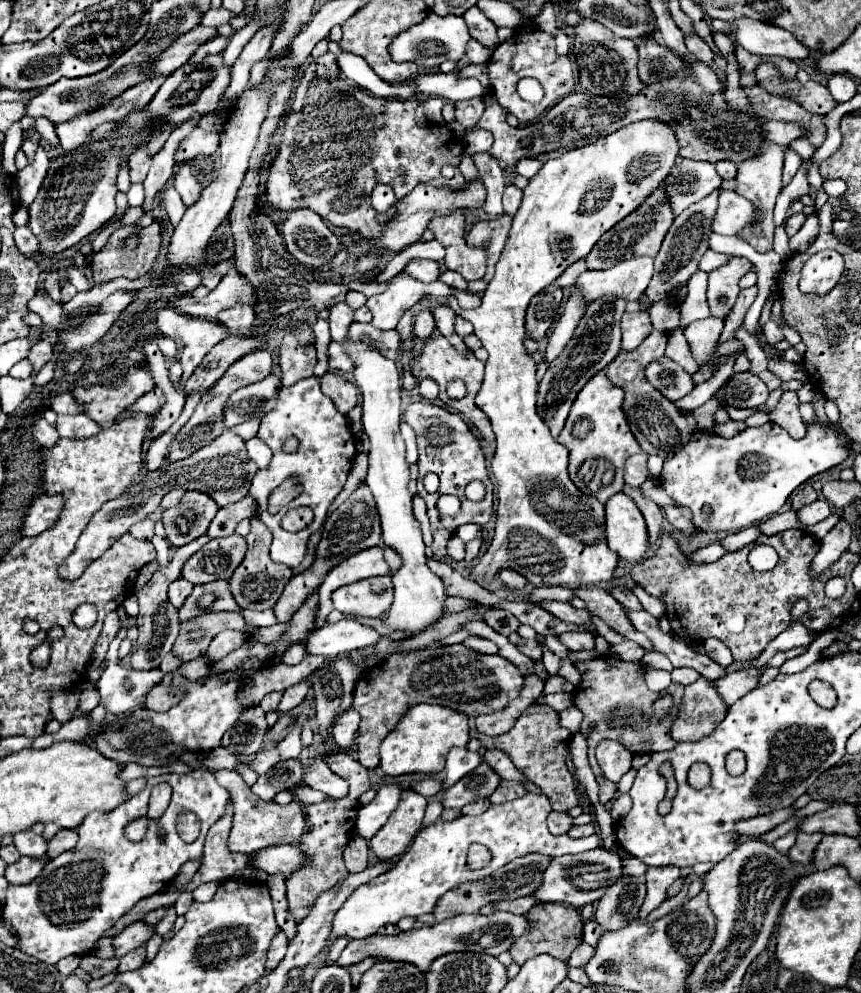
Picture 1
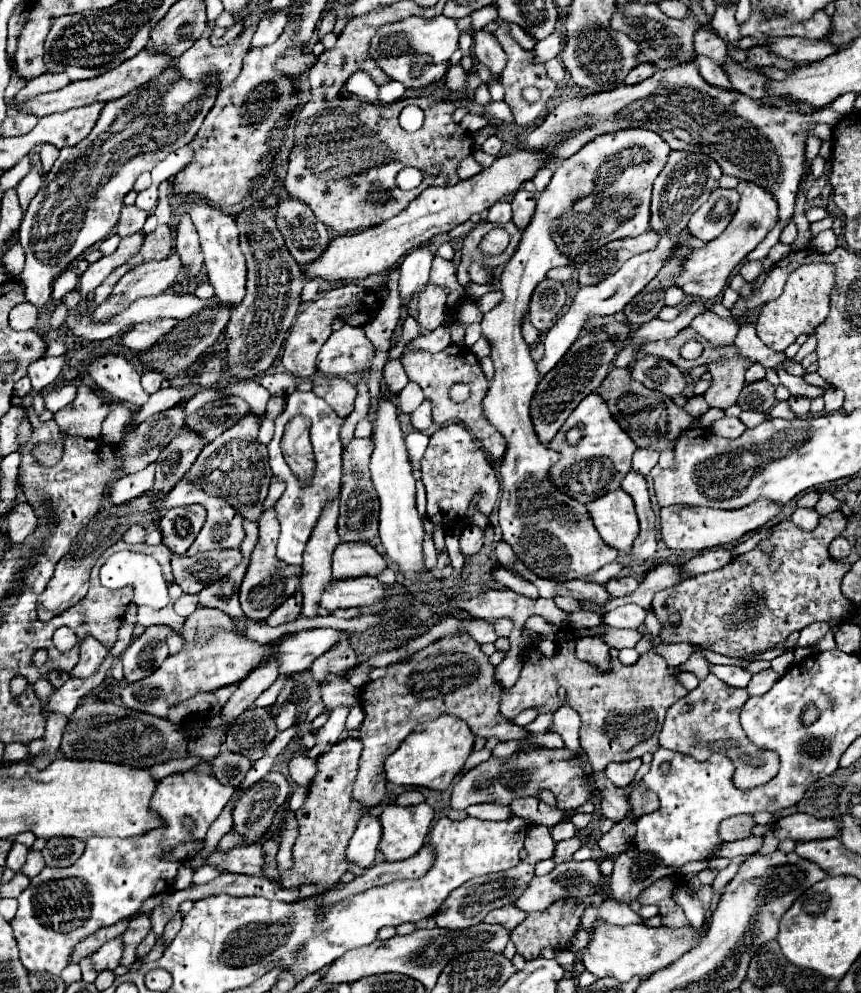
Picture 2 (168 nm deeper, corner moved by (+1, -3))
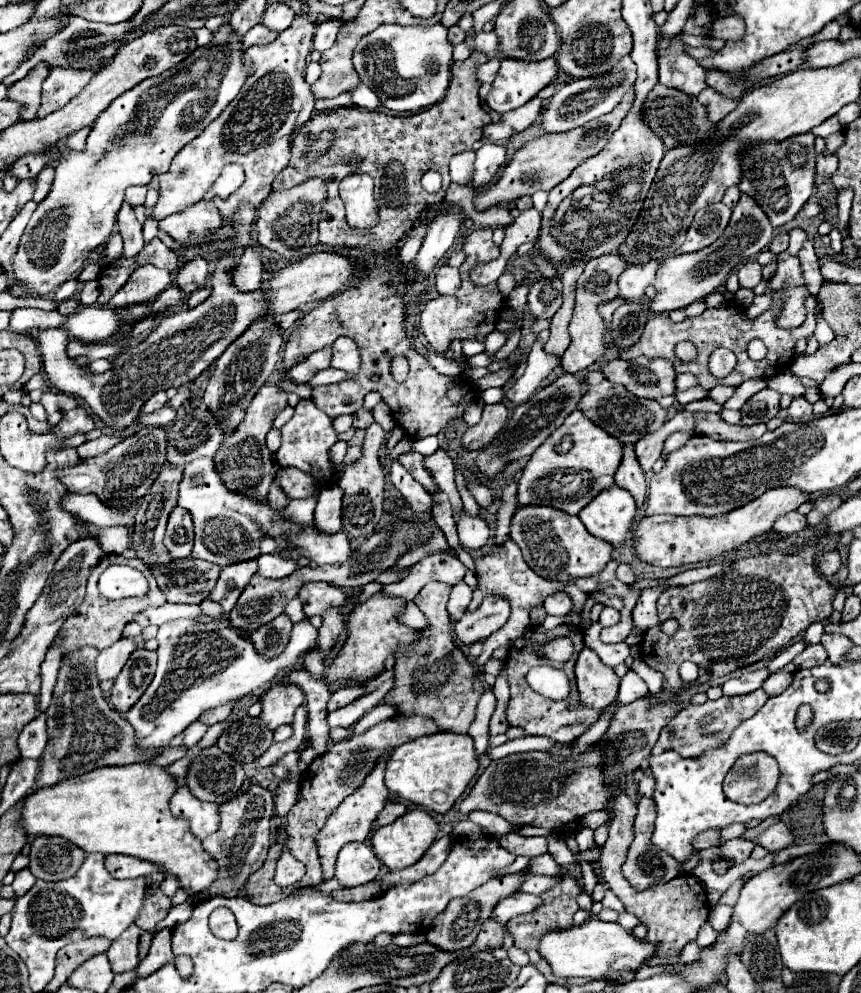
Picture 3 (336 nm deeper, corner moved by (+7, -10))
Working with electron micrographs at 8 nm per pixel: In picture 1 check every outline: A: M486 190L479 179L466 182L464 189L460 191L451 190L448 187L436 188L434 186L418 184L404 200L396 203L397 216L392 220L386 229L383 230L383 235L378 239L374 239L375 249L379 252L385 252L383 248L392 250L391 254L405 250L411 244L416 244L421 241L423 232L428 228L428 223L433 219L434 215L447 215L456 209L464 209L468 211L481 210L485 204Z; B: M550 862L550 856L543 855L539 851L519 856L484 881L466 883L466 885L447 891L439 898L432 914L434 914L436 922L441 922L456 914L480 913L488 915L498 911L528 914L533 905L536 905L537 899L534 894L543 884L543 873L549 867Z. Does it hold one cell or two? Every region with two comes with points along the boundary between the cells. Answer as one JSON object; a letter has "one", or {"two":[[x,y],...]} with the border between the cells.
{"A":"one","B":{"two":[[533,895],[529,894],[513,899],[491,901],[486,903],[479,912]]}}

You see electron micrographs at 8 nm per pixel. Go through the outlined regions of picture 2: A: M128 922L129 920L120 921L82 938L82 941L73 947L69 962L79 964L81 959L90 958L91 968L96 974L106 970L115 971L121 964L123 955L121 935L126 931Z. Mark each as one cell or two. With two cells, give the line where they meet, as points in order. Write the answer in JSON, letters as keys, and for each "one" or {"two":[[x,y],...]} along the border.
{"A":{"two":[[120,938],[106,940],[88,957]]}}

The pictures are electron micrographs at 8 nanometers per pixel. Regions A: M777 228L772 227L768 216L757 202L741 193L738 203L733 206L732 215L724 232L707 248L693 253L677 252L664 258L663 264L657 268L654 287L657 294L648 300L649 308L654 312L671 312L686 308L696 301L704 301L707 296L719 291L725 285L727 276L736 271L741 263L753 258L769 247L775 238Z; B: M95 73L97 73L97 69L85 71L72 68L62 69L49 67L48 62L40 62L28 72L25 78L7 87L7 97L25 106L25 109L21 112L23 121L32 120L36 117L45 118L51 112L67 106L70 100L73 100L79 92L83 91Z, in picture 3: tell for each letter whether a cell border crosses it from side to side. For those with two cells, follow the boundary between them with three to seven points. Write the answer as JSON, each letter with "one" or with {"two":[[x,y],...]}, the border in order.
{"A":"one","B":{"two":[[51,67],[40,88],[40,103],[36,111],[37,116]]}}

